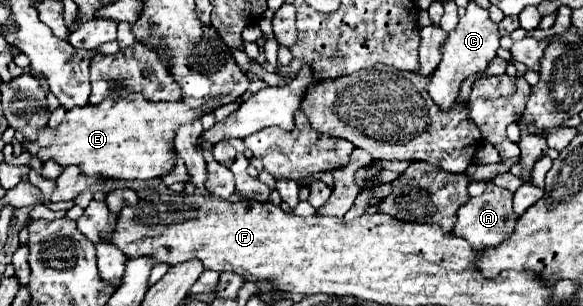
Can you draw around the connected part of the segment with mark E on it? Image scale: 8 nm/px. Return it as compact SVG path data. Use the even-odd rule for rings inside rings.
M132 93L124 99L104 99L98 105L84 105L66 111L62 123L56 129L44 127L38 133L36 141L22 141L22 149L28 151L32 157L46 163L48 159L56 161L60 167L76 165L86 177L104 177L104 179L154 179L162 177L174 167L174 133L182 123L192 123L200 119L206 109L190 109L184 101L164 103L164 101L146 101L140 93Z

